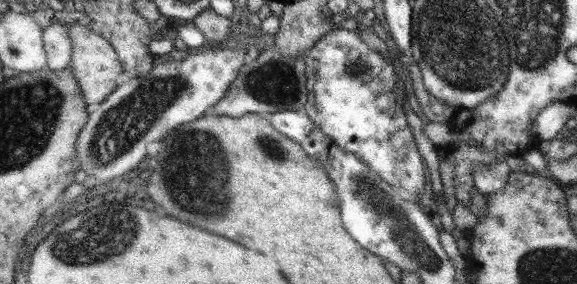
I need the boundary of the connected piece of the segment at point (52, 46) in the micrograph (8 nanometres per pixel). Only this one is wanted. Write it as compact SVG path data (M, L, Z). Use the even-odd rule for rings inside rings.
M52 23L43 30L43 39L47 54L47 68L53 71L70 66L73 42L68 24Z

